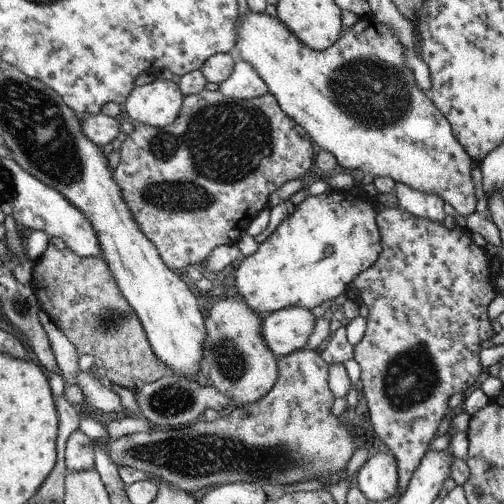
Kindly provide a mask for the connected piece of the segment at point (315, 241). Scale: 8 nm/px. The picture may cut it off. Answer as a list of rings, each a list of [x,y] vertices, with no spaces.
[[[328,190],[320,196],[307,197],[294,212],[259,244],[258,250],[252,256],[241,257],[242,262],[228,282],[236,286],[246,304],[260,314],[284,310],[289,307],[306,308],[312,311],[318,304],[326,300],[334,301],[336,296],[344,294],[346,286],[354,282],[360,274],[371,268],[382,254],[382,236],[379,233],[376,220],[381,205],[368,197],[362,191],[332,191]]]

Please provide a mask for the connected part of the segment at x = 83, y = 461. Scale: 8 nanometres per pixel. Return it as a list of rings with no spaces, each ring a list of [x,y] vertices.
[[[77,429],[68,438],[65,447],[65,464],[69,472],[88,471],[95,468],[95,444]]]

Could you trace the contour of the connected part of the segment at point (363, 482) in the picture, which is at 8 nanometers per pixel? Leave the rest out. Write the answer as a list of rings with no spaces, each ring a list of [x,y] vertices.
[[[380,452],[360,468],[356,476],[357,488],[368,502],[384,502],[396,494],[398,478],[395,457]]]

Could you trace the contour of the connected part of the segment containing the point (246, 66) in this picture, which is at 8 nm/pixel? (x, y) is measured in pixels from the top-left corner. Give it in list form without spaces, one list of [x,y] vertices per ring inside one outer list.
[[[236,59],[232,73],[220,85],[219,92],[226,97],[245,100],[268,94],[267,82],[259,76],[252,64]]]

